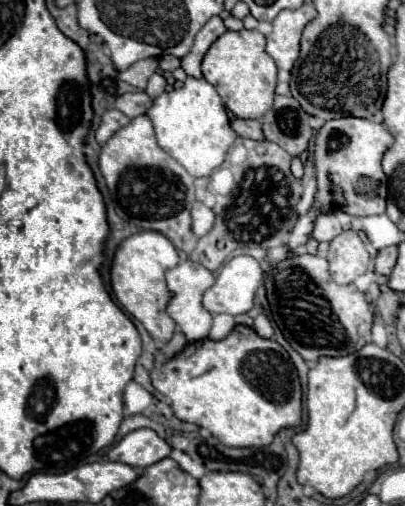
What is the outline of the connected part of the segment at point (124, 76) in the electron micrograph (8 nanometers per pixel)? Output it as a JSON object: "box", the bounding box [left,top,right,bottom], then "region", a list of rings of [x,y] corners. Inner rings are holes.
{"box":[119,59,157,89],"region":[[[145,59],[145,61],[137,61],[133,63],[129,69],[119,73],[119,79],[137,87],[137,89],[145,89],[147,79],[157,71],[157,59]]]}

